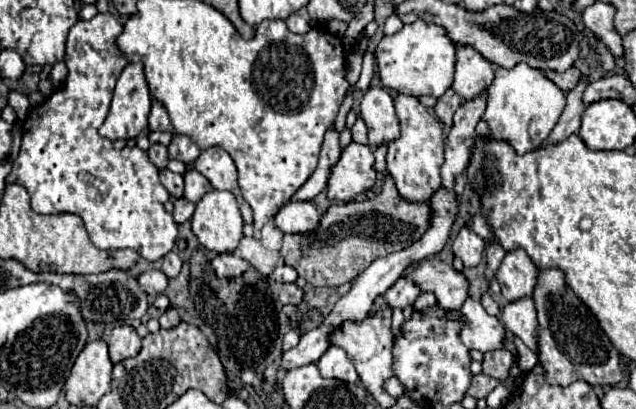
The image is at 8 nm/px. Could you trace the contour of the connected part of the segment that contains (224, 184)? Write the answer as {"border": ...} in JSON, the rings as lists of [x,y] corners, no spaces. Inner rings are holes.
{"border":[[[208,147],[200,153],[200,157],[190,163],[192,169],[196,169],[198,173],[202,173],[214,189],[224,189],[234,193],[236,201],[240,203],[240,211],[242,211],[242,219],[244,223],[252,223],[252,209],[250,205],[244,201],[240,187],[236,183],[236,165],[232,163],[230,155],[220,149],[220,147]]]}

